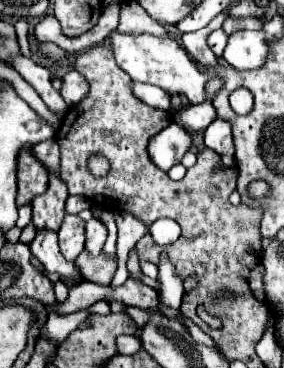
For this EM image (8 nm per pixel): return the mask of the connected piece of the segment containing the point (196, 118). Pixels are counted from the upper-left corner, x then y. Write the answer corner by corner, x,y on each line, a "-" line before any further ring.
210,101
198,103
198,105
192,105
188,107
186,111
182,113
176,113
174,119
180,121
180,125
188,131
202,131
208,127
208,123
211,123
216,119
216,110

